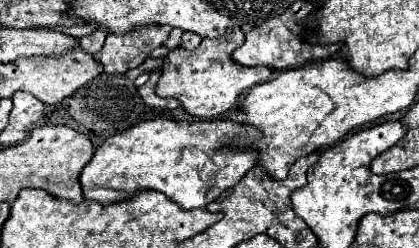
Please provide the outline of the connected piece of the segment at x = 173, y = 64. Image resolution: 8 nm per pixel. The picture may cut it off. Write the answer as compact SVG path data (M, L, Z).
M232 27L228 29L228 33L224 33L224 37L202 39L200 47L194 51L186 51L182 47L170 51L160 69L162 75L156 83L156 93L160 97L178 99L186 113L198 119L214 119L226 113L230 107L236 105L236 99L242 93L272 77L272 69L268 67L240 67L232 61L232 51L238 49L244 41L245 34L241 28Z

